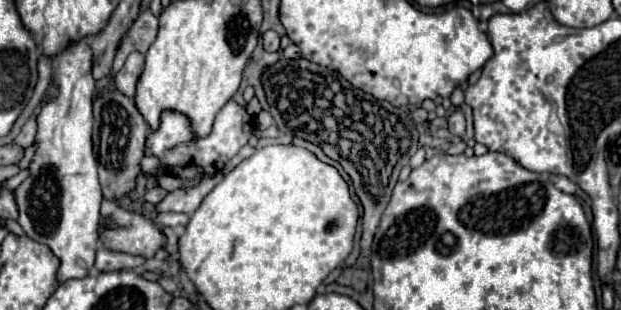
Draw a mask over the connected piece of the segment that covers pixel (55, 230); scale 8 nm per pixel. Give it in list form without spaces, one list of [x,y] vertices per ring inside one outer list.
[[[86,40],[72,44],[56,56],[56,70],[52,80],[58,84],[60,94],[46,102],[38,114],[38,148],[30,162],[32,176],[16,190],[16,204],[20,210],[18,224],[26,234],[46,244],[60,260],[56,280],[84,278],[94,266],[100,228],[102,192],[96,174],[96,160],[92,152],[92,50]]]

